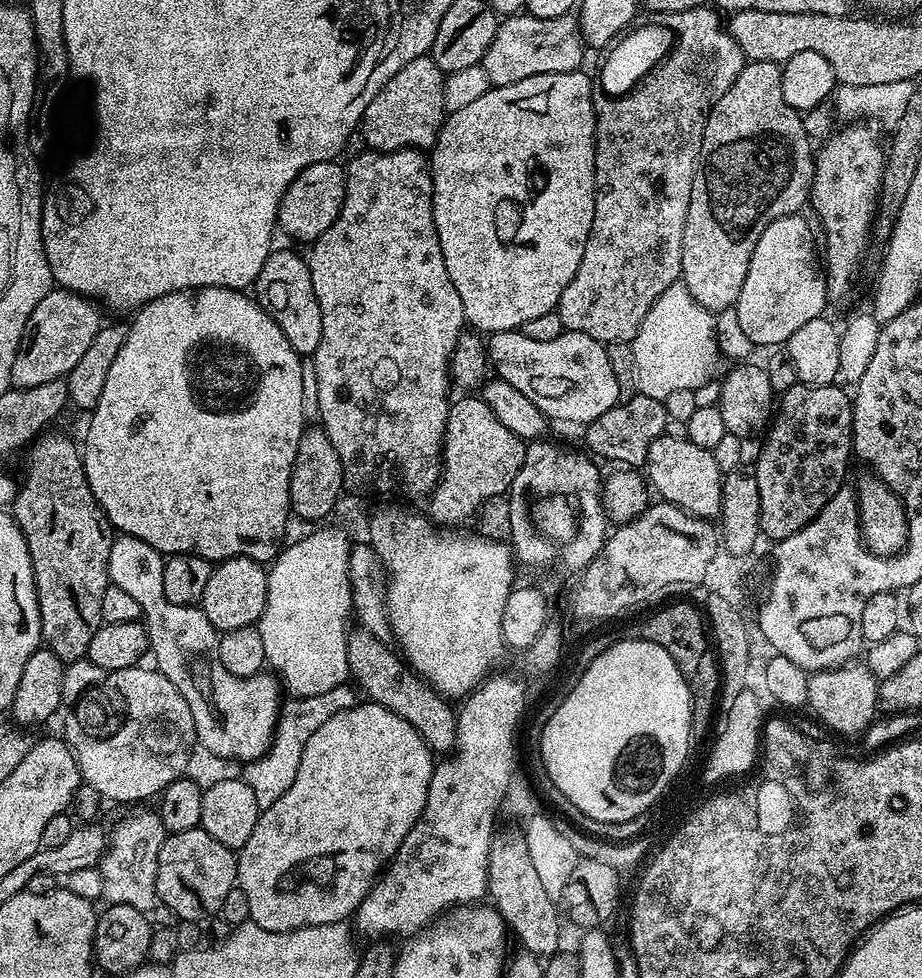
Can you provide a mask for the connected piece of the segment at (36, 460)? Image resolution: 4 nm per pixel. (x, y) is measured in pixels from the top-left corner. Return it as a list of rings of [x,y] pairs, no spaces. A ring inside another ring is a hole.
[[[52,431],[37,436],[27,449],[28,473],[24,481],[19,481],[10,511],[30,550],[43,643],[58,654],[60,660],[71,662],[87,657],[90,642],[102,627],[102,594],[109,586],[108,563],[114,529],[90,490],[84,473],[84,457],[77,441],[75,444],[70,437]]]

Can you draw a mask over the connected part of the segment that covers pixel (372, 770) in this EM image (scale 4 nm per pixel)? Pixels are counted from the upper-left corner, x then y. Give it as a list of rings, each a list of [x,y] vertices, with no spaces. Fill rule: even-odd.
[[[357,702],[352,708],[336,713],[327,719],[318,730],[311,735],[302,753],[302,760],[298,765],[298,774],[294,782],[272,806],[261,811],[258,822],[254,826],[254,834],[246,838],[246,842],[239,848],[236,857],[236,883],[238,892],[244,895],[244,904],[248,907],[251,923],[262,926],[262,930],[271,932],[289,932],[295,928],[306,926],[322,926],[323,924],[339,924],[347,921],[355,913],[356,907],[364,901],[366,894],[383,873],[387,863],[402,846],[406,834],[418,822],[422,810],[426,806],[426,790],[430,790],[430,778],[434,767],[434,753],[419,734],[398,714],[386,710],[382,706],[371,702]]]

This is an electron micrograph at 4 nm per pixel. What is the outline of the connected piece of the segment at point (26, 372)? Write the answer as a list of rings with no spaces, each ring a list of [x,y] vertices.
[[[59,286],[53,287],[50,294],[46,294],[46,298],[42,298],[42,302],[38,302],[38,306],[34,306],[34,314],[30,314],[30,318],[26,322],[26,330],[22,334],[22,342],[18,346],[18,354],[14,358],[14,366],[12,367],[11,387],[14,388],[33,388],[34,386],[42,386],[46,382],[54,382],[55,380],[64,380],[70,370],[74,370],[74,365],[82,359],[82,354],[86,354],[86,349],[90,347],[90,342],[94,342],[94,334],[98,334],[98,330],[102,326],[100,320],[101,305],[97,301],[87,297],[79,296],[76,292],[70,292],[67,288]]]

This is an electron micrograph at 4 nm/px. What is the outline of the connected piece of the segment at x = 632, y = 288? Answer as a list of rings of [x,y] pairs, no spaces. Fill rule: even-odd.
[[[715,7],[665,12],[655,17],[660,28],[629,31],[607,49],[608,57],[600,68],[601,84],[599,80],[592,85],[596,115],[594,222],[586,238],[582,262],[578,262],[574,278],[570,278],[570,286],[562,290],[558,305],[567,330],[581,331],[601,342],[630,342],[638,334],[642,318],[650,314],[650,306],[654,306],[656,299],[671,284],[681,279],[682,234],[686,230],[686,210],[690,210],[690,190],[694,186],[696,162],[700,159],[708,115],[718,98],[734,86],[734,78],[738,78],[746,63],[744,51],[734,42],[719,15],[721,13]],[[656,47],[664,49],[652,52]],[[643,68],[656,69],[633,88],[612,88],[612,84],[630,83],[632,72],[640,72]]]

